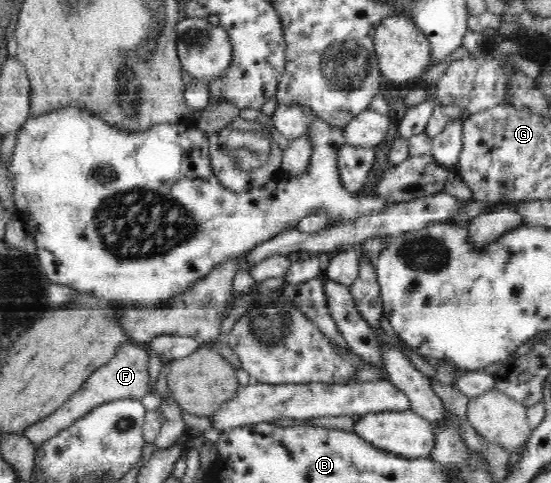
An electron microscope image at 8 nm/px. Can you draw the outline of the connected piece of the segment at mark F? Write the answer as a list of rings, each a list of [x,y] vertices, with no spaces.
[[[134,342],[125,343],[116,350],[112,359],[109,359],[100,369],[96,369],[90,377],[84,381],[84,384],[71,396],[70,400],[44,418],[38,425],[31,426],[24,434],[32,441],[32,444],[38,446],[50,437],[56,437],[56,434],[69,428],[74,422],[86,416],[97,406],[104,405],[110,401],[120,400],[141,400],[148,392],[150,386],[150,376],[148,375],[148,365],[150,364],[149,350],[140,344]]]

